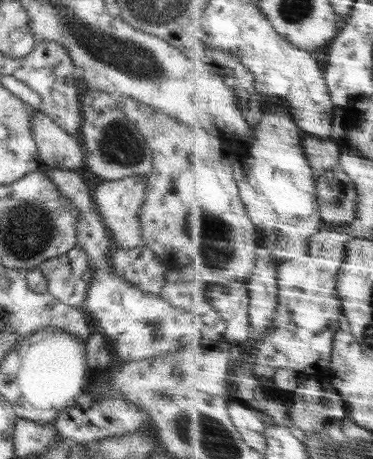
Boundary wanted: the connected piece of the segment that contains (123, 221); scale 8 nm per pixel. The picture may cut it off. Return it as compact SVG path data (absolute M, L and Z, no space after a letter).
M145 175L128 176L119 180L92 182L92 195L103 224L111 234L114 246L141 248L145 241L140 233L140 214L146 197Z

